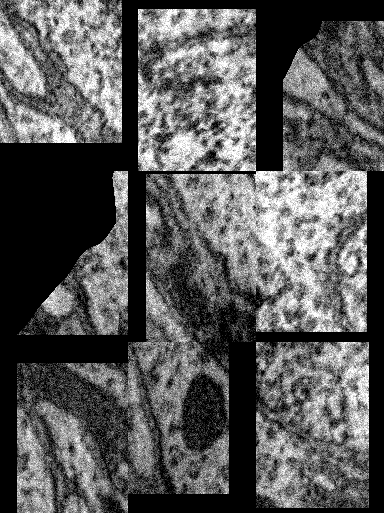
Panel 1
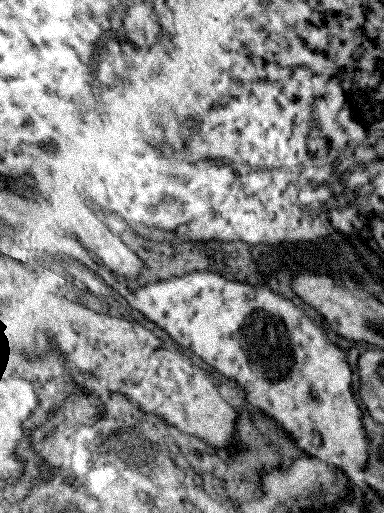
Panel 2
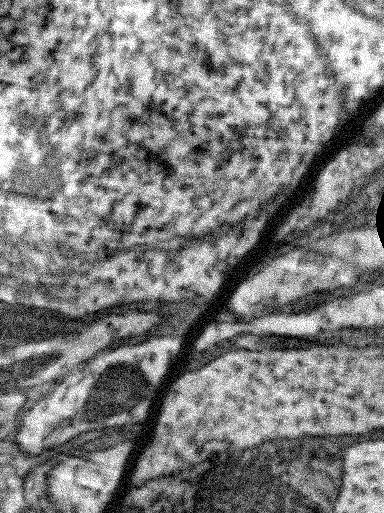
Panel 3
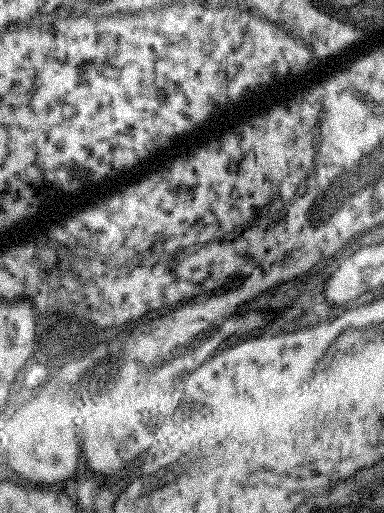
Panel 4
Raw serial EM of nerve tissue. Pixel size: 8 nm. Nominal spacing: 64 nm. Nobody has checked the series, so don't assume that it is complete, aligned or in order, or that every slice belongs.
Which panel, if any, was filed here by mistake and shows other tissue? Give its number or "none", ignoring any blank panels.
none

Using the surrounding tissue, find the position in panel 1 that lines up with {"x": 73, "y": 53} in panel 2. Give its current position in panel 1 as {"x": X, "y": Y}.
{"x": 324, "y": 215}

